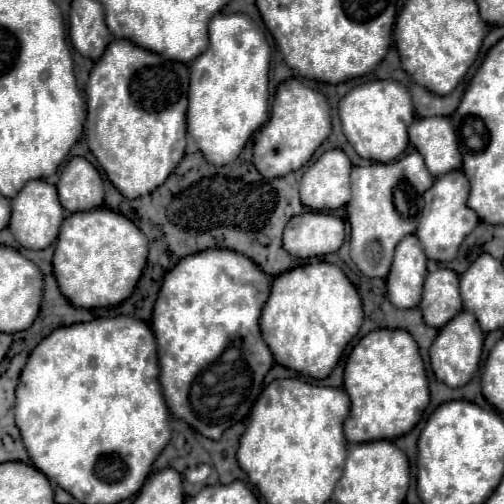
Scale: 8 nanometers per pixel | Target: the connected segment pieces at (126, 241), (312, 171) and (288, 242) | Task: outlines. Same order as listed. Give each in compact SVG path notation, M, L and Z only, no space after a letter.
M97 208L73 212L65 218L55 242L53 272L65 298L79 308L107 308L127 300L145 268L149 242L145 234L125 216Z
M327 150L301 178L301 202L311 210L337 210L351 198L351 162L343 150Z
M305 212L293 216L283 232L283 248L295 258L313 258L337 252L345 238L341 218L323 212Z

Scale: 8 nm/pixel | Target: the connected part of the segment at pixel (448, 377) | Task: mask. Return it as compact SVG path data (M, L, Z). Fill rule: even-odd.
M461 312L457 314L457 318L453 318L453 322L449 322L447 326L443 326L435 338L435 342L429 348L429 358L431 358L431 368L435 372L435 376L445 382L451 388L459 388L465 386L473 374L479 370L479 360L481 360L481 350L483 350L483 332L481 326L477 322L477 318L473 318L473 314L469 312Z

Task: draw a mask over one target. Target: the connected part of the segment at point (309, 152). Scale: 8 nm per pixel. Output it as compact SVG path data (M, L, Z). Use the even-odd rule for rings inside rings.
M291 78L279 84L269 122L265 122L265 126L261 126L261 130L255 136L253 162L265 178L285 176L305 166L313 156L313 152L323 144L323 140L329 134L331 134L331 112L327 98L321 92L303 86L297 78Z

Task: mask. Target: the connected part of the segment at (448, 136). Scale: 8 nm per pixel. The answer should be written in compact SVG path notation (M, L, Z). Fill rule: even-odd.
M417 118L409 126L409 142L421 152L433 176L443 176L461 168L457 136L449 118Z

